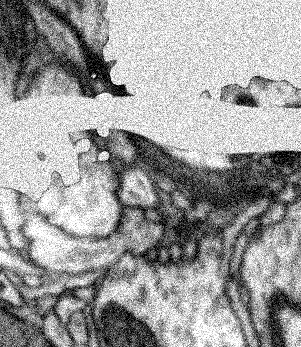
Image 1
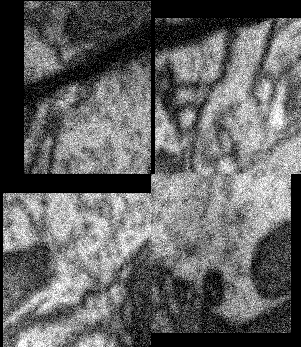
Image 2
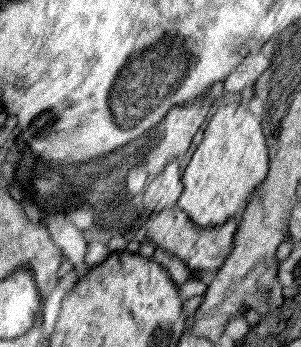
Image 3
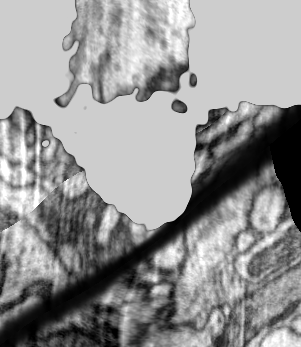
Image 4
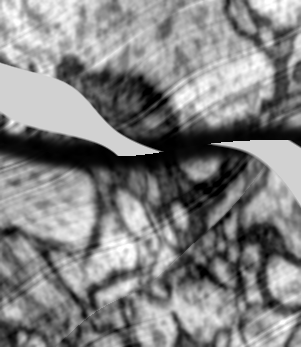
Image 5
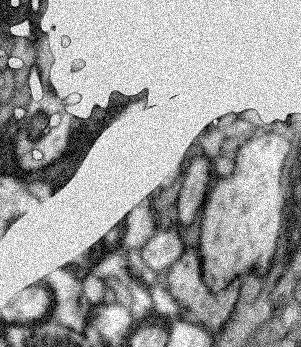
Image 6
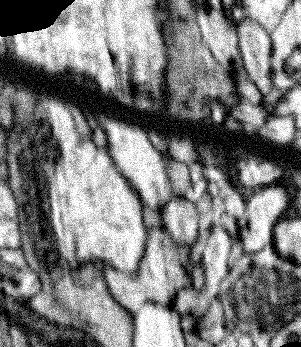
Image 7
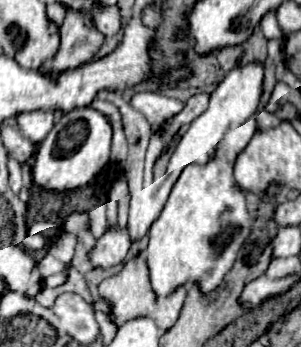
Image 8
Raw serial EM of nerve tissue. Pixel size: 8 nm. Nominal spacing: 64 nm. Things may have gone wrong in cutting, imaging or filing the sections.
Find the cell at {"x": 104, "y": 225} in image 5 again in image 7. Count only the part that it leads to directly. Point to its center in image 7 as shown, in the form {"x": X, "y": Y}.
{"x": 160, "y": 274}

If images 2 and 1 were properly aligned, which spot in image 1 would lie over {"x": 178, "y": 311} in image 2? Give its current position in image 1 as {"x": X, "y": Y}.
{"x": 281, "y": 166}

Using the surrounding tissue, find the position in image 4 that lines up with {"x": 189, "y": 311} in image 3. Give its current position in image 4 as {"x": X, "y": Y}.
{"x": 171, "y": 293}

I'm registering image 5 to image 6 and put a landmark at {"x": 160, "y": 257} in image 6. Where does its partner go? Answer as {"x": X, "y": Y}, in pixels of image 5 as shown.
{"x": 144, "y": 234}

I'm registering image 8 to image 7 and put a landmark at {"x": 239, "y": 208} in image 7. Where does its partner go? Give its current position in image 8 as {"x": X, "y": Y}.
{"x": 44, "y": 270}

